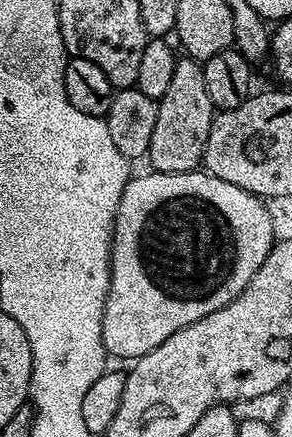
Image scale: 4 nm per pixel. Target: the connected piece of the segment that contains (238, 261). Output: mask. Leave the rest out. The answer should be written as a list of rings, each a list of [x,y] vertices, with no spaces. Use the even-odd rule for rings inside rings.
[[[202,168],[179,174],[149,173],[142,174],[139,178],[138,175],[131,177],[120,196],[114,221],[114,239],[110,245],[110,291],[106,297],[106,311],[102,317],[102,339],[106,353],[111,359],[143,358],[145,354],[152,352],[152,348],[164,344],[164,340],[168,340],[172,332],[180,332],[180,328],[188,328],[188,324],[196,324],[196,320],[224,308],[236,296],[240,296],[244,288],[248,288],[248,280],[252,280],[252,276],[260,272],[260,264],[268,260],[268,252],[276,241],[267,203],[254,194],[244,192],[244,188],[236,188],[236,184],[228,184],[228,180],[220,180],[216,176],[207,174]]]

